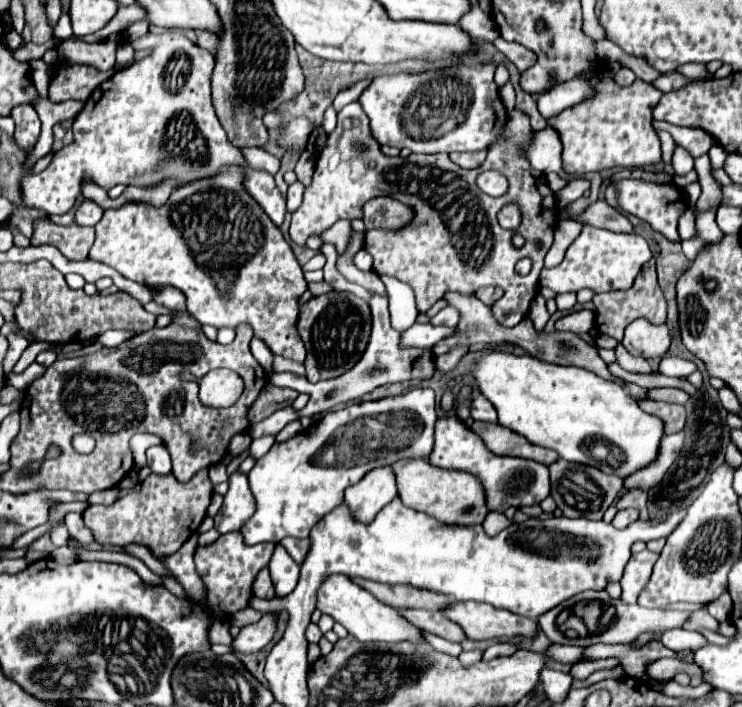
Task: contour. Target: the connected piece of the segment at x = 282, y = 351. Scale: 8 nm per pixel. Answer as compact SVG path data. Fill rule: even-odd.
M222 166L214 178L202 178L176 188L160 208L142 202L126 202L116 210L106 210L104 218L96 224L96 240L88 258L104 262L124 278L148 288L172 286L186 296L186 310L200 324L210 324L214 328L236 328L242 322L250 324L254 336L264 340L272 354L304 362L306 350L296 332L296 320L300 308L298 298L306 292L306 280L278 226L270 222L244 188L244 176L246 172L242 166ZM236 258L246 260L238 264Z

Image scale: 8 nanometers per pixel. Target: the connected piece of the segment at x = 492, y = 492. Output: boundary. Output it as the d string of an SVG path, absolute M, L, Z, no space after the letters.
M456 416L440 418L434 428L434 450L430 452L430 462L438 468L466 470L478 476L486 492L488 508L496 512L504 512L508 506L522 508L530 504L540 504L550 494L548 466L524 458L496 456L490 450L486 450L486 446L482 444L484 442L474 432L470 432Z

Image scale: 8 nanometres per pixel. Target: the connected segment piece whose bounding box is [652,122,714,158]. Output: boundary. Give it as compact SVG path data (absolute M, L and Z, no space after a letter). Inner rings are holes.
M652 122L652 124L654 124L656 130L670 132L674 142L684 146L694 158L706 154L714 146L714 140L700 128L682 128L682 126L674 126L674 124L668 124L668 122Z

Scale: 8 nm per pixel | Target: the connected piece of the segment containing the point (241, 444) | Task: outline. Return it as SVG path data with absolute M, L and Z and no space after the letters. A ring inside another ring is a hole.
M248 432L239 433L231 439L228 452L233 456L237 456L247 449L251 442L252 438Z

